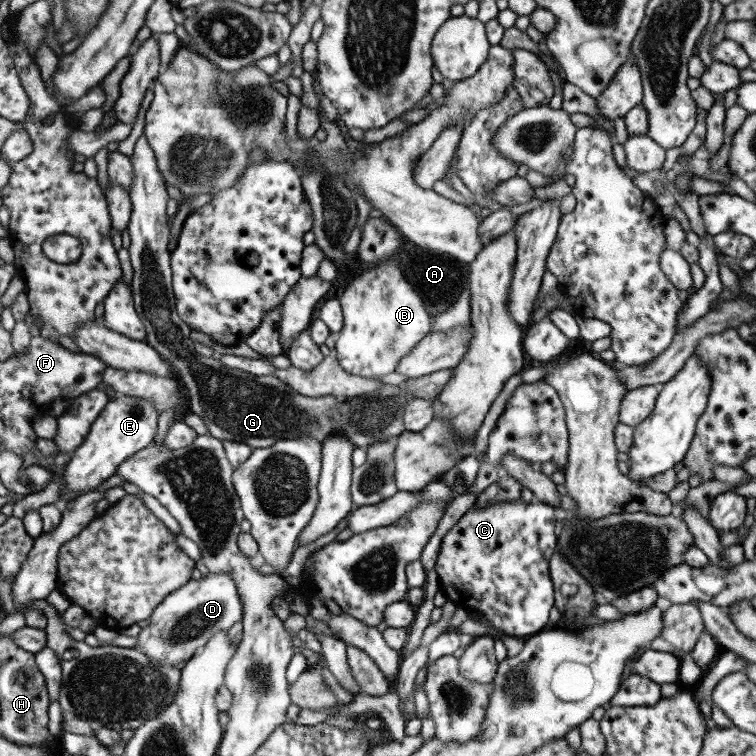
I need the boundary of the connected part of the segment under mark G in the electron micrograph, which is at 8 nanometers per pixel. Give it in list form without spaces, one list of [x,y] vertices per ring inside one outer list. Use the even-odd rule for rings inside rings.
[[[140,135],[134,144],[133,154],[130,156],[133,168],[132,179],[130,187],[127,189],[130,198],[130,217],[126,226],[130,240],[127,250],[132,270],[131,298],[133,298],[135,312],[146,332],[145,342],[174,368],[175,378],[181,383],[187,396],[188,412],[196,414],[203,421],[208,434],[220,441],[233,440],[247,444],[254,449],[265,448],[278,440],[289,440],[303,435],[315,437],[321,443],[326,436],[333,432],[339,433],[341,436],[348,436],[354,448],[365,449],[374,442],[396,437],[400,432],[403,432],[404,404],[414,397],[404,390],[403,382],[399,385],[385,384],[379,390],[374,390],[369,394],[351,396],[348,402],[347,397],[341,399],[333,395],[303,396],[295,392],[287,383],[283,384],[275,375],[252,376],[248,372],[221,364],[213,356],[201,357],[195,352],[193,342],[189,338],[190,328],[178,317],[171,290],[170,252],[166,247],[169,238],[169,220],[165,216],[168,198],[167,191],[165,191],[166,184],[157,170],[153,152],[149,148],[146,138]]]

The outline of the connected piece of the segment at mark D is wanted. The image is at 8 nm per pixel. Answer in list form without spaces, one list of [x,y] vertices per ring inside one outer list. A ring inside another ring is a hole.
[[[227,572],[207,574],[196,581],[189,579],[189,582],[163,598],[153,609],[147,620],[149,624],[141,629],[135,637],[137,638],[137,645],[134,646],[134,649],[142,652],[150,662],[175,666],[178,662],[189,659],[217,631],[227,631],[236,622],[241,622],[242,615],[242,600],[238,595],[235,583]]]

